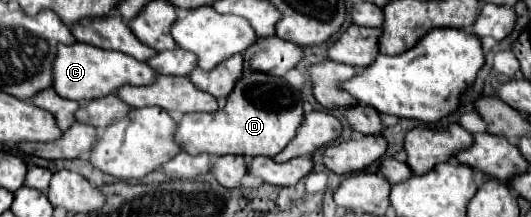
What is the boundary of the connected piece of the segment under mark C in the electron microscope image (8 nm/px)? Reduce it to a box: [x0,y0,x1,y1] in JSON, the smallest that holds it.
[51,43,157,101]

